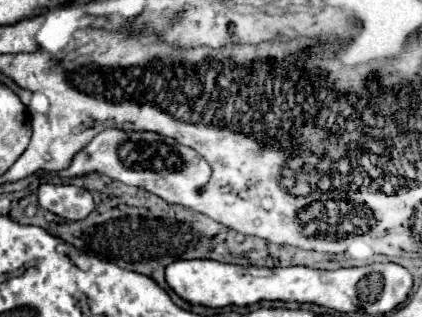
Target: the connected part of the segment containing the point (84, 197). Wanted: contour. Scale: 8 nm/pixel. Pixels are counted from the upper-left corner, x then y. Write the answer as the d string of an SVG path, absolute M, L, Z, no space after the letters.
M40 184L38 202L66 220L82 220L94 210L90 192L72 184Z

